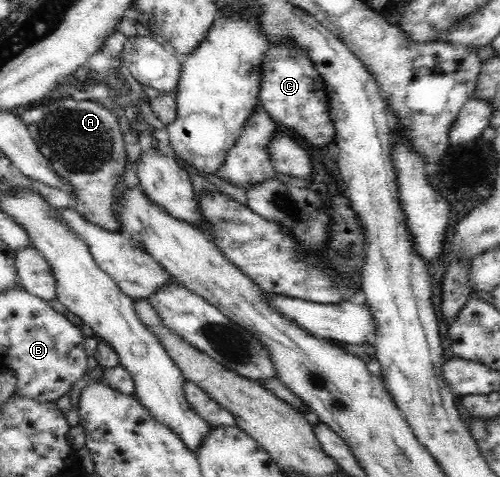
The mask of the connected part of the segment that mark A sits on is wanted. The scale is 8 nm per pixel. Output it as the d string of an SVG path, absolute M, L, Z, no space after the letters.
M57 99L57 101L49 101L49 103L38 103L37 107L29 107L29 109L22 115L21 120L23 124L27 126L29 133L32 135L32 138L35 140L39 151L43 154L45 159L48 159L53 166L57 175L61 175L62 179L68 181L74 189L74 195L72 207L77 210L77 213L80 213L85 220L99 225L102 229L105 229L109 232L118 232L120 231L119 223L117 219L113 216L113 206L111 205L114 201L114 194L116 193L117 184L122 180L123 175L125 175L125 166L127 165L127 154L125 151L125 142L123 142L123 136L121 136L121 131L119 130L119 124L117 121L117 116L115 116L112 111L112 107L105 102L98 102L95 100L73 100L69 99Z

